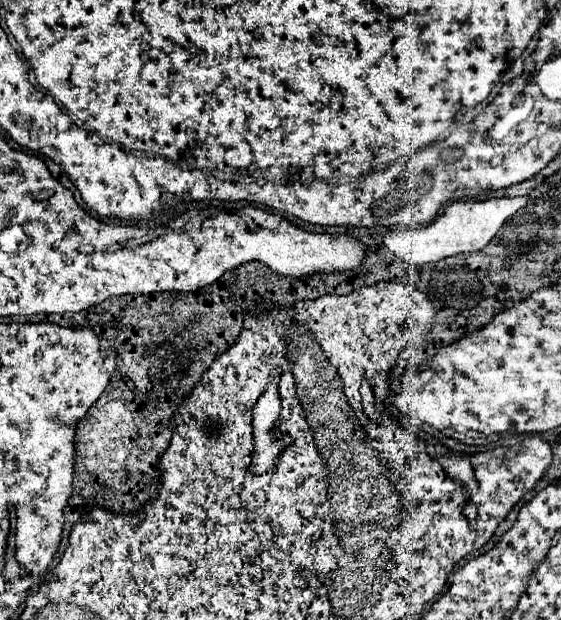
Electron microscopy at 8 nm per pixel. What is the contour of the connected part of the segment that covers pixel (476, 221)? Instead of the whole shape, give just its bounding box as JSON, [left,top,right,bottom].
[383,198,527,264]

